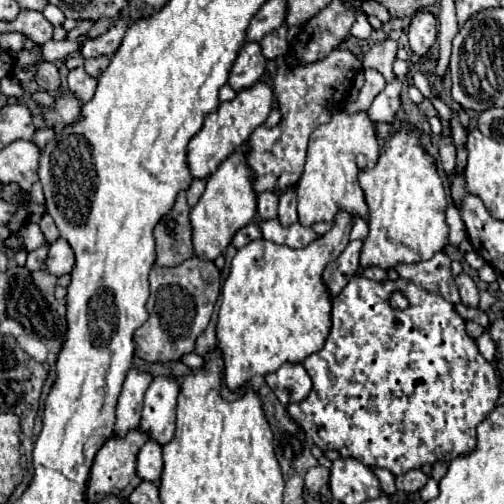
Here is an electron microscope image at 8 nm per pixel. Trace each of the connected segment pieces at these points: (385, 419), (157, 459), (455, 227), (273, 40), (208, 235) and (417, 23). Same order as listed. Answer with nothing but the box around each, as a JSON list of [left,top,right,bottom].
[[288,277,500,475],[136,441,162,481],[446,203,468,249],[260,23,290,59],[190,149,256,261],[408,11,438,57]]

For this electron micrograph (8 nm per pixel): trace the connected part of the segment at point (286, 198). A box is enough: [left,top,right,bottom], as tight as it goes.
[278,187,298,227]

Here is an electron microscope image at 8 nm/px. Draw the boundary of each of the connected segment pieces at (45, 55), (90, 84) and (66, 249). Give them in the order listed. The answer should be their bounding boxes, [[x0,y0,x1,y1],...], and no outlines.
[[42,35,88,61],[68,67,96,103],[46,237,74,277]]

